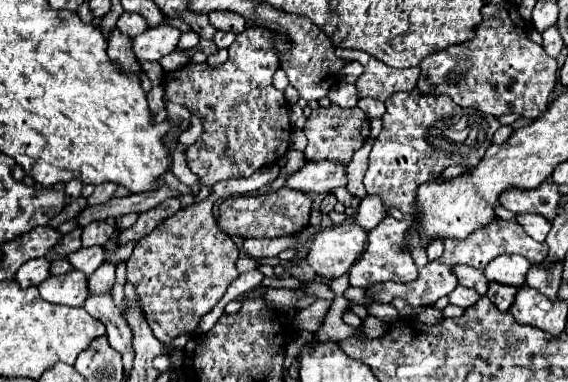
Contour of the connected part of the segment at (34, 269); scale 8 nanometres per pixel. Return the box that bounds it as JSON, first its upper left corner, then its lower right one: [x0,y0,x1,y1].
[16,257,50,287]

